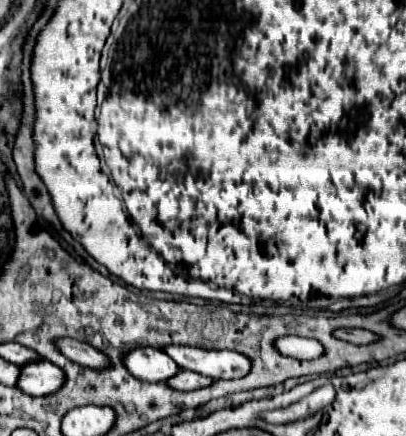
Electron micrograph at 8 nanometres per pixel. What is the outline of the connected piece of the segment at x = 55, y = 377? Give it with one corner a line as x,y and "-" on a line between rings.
35,361
21,367
21,377
17,387
27,395
51,395
63,385
63,369
49,361

